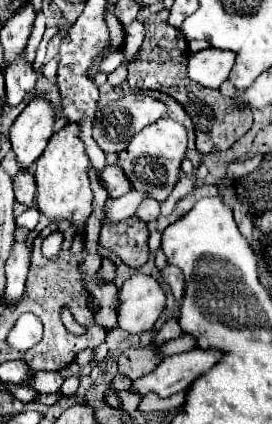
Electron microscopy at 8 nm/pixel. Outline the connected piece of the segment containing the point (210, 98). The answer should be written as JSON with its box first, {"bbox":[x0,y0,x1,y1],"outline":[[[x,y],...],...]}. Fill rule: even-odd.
{"bbox":[127,17,253,155],"outline":[[[157,17],[153,23],[155,31],[147,31],[143,45],[133,63],[127,65],[129,75],[127,83],[139,91],[161,91],[181,103],[187,115],[193,121],[195,137],[197,137],[197,151],[201,155],[211,155],[219,151],[227,151],[239,137],[243,137],[251,125],[253,115],[251,107],[235,107],[235,99],[225,99],[217,89],[209,89],[197,85],[187,77],[187,41],[179,33],[179,29],[167,23],[167,17]]]}

